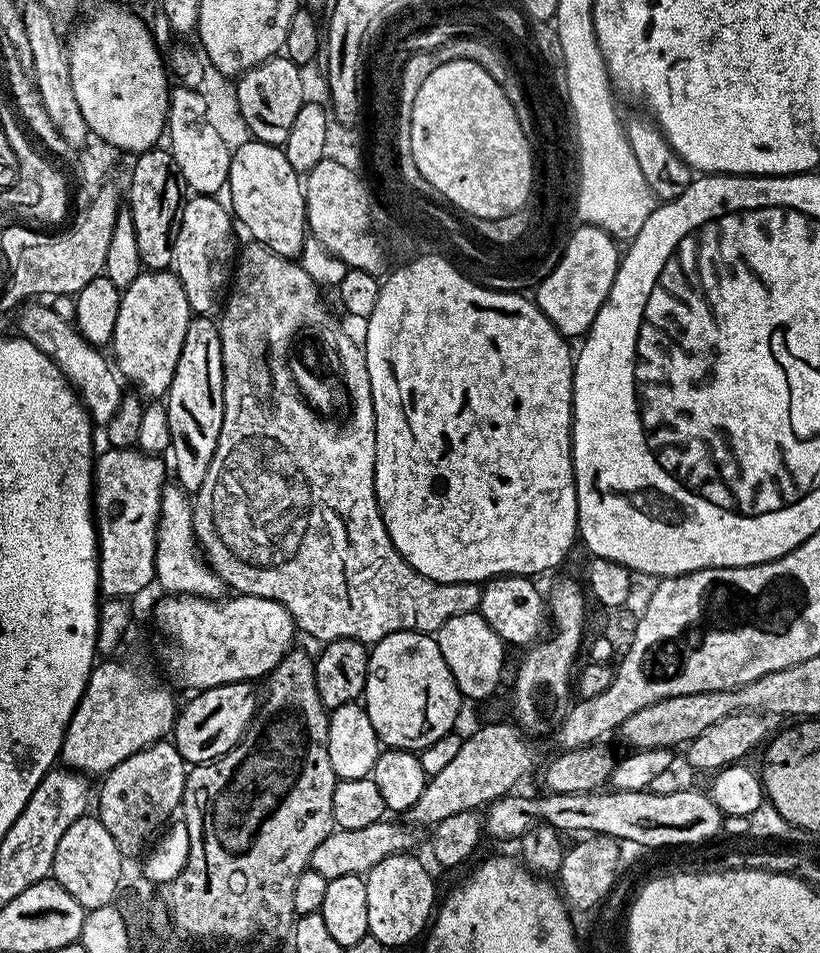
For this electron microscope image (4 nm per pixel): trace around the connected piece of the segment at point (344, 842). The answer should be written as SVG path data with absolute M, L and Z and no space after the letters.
M385 818L370 826L361 826L358 830L336 828L329 836L322 838L314 854L310 854L311 871L322 874L322 878L328 881L347 876L364 876L386 858L411 853L416 844L417 829L404 822L395 824L391 819Z

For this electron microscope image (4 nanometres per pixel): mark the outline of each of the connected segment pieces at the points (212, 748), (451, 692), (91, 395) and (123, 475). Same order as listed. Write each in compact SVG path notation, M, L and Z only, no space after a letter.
M241 682L239 684L223 684L217 688L206 688L195 693L196 696L188 705L179 709L175 725L170 733L174 741L178 754L189 765L209 764L212 760L218 760L225 756L232 747L244 737L244 732L252 723L252 717L256 714L258 707L258 692L251 683Z
M395 632L371 645L362 706L381 745L388 748L419 750L438 742L438 738L457 727L456 715L460 712L460 703L462 697L458 686L446 666L446 658L442 658L442 650L438 650L431 635L423 632Z
M38 300L25 301L15 313L17 333L25 340L37 346L58 366L60 372L67 378L81 403L88 411L89 419L95 425L105 426L110 418L117 413L124 390L120 388L117 371L113 365L99 353L95 345L91 345L79 331L54 309Z
M138 447L134 448L104 448L105 452L95 457L94 460L94 519L96 522L96 539L98 541L98 578L100 590L108 598L133 598L139 592L144 592L148 587L153 587L156 579L156 567L154 566L154 554L156 553L156 527L160 521L160 495L164 492L164 464L159 455L148 455L141 452Z

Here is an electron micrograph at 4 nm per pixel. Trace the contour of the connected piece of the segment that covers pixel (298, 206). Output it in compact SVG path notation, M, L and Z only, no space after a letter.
M248 138L240 149L231 153L226 195L232 199L231 211L235 219L244 223L244 228L256 240L264 240L264 244L279 258L296 258L304 248L303 236L309 231L307 222L307 207L304 205L304 185L301 173L290 166L283 147L274 144L264 144L261 140Z

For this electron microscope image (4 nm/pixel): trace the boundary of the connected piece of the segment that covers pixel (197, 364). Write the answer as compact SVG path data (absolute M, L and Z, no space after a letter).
M197 315L188 323L186 338L182 342L182 354L168 387L166 405L170 455L176 467L175 483L185 492L194 494L202 482L206 482L206 470L210 470L210 462L218 446L218 434L222 434L222 346L220 329L215 319Z

